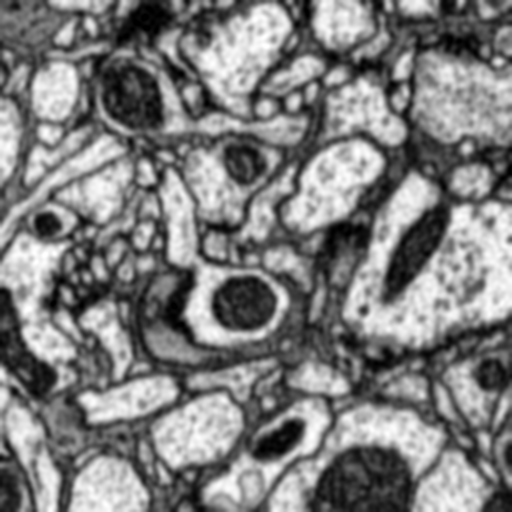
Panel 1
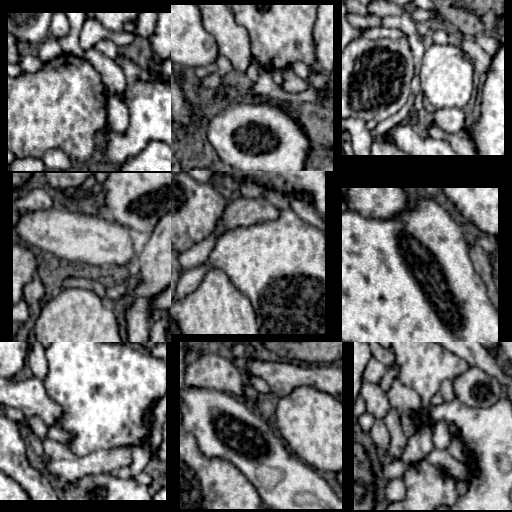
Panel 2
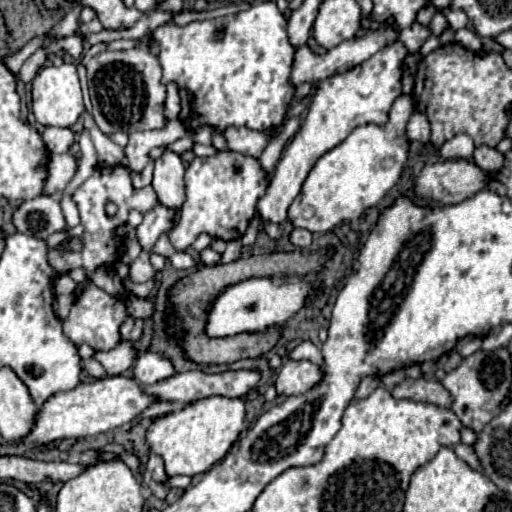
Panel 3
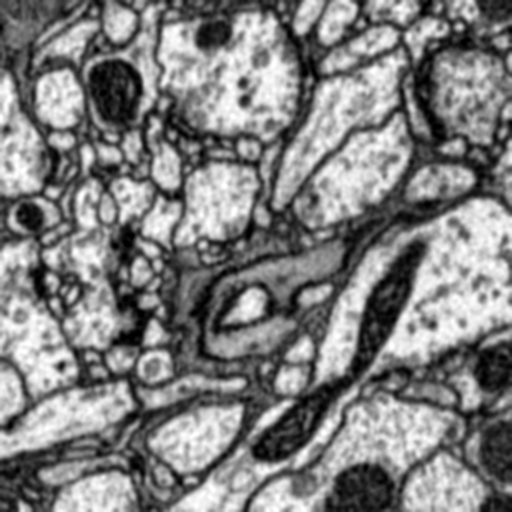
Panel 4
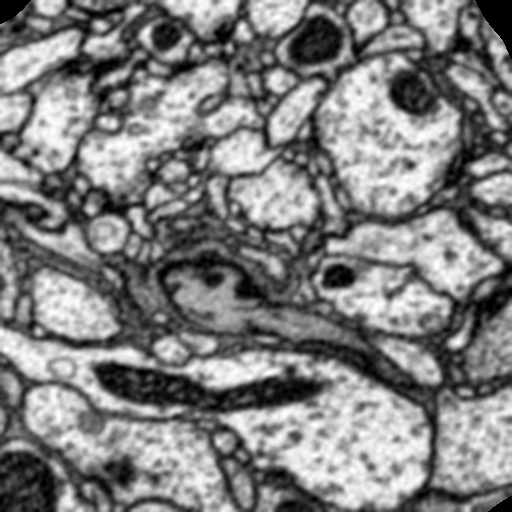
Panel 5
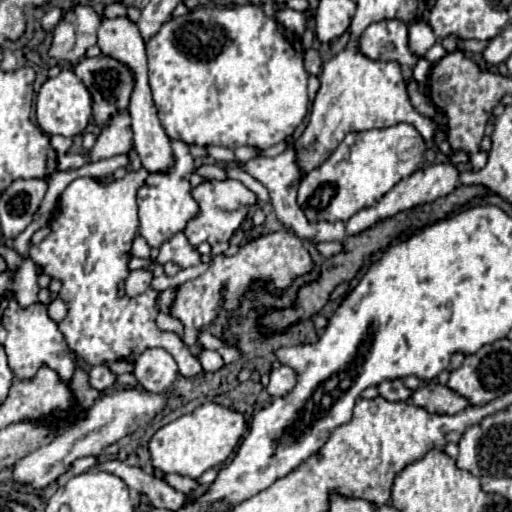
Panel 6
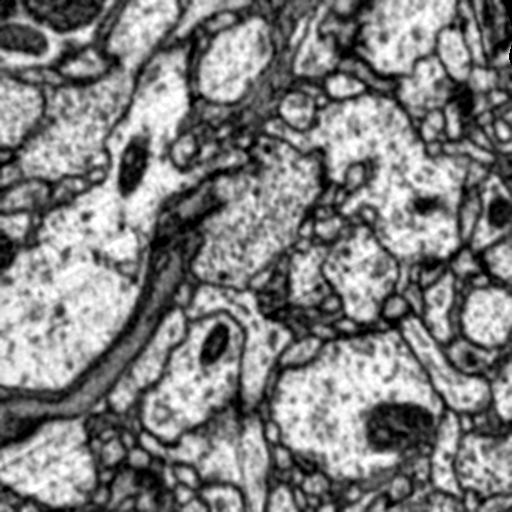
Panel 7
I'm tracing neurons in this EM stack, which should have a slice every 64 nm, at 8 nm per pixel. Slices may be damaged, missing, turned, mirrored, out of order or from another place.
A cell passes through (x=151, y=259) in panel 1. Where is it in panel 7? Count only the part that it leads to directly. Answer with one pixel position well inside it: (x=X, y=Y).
(x=354, y=177)

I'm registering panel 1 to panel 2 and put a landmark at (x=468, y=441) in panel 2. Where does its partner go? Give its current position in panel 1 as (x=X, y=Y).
(x=55, y=273)

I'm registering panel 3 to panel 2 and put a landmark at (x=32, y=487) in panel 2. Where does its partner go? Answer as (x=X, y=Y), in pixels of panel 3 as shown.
(x=304, y=158)

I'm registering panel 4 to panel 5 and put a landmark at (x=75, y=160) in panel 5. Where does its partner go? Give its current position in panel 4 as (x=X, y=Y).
(x=76, y=353)

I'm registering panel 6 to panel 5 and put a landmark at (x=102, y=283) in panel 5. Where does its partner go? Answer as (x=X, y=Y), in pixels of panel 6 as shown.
(x=193, y=399)

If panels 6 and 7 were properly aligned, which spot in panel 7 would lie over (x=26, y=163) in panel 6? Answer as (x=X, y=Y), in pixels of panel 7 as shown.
(x=504, y=248)

